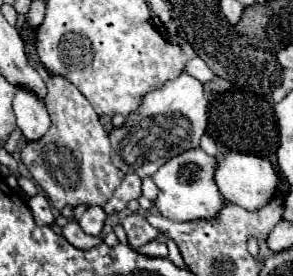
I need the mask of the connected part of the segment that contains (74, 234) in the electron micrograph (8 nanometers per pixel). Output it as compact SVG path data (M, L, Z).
M69 221L69 225L63 227L63 237L77 249L83 249L83 251L89 251L93 247L99 247L103 243L101 237L91 237L91 235L85 235L83 229L77 225L77 221Z

